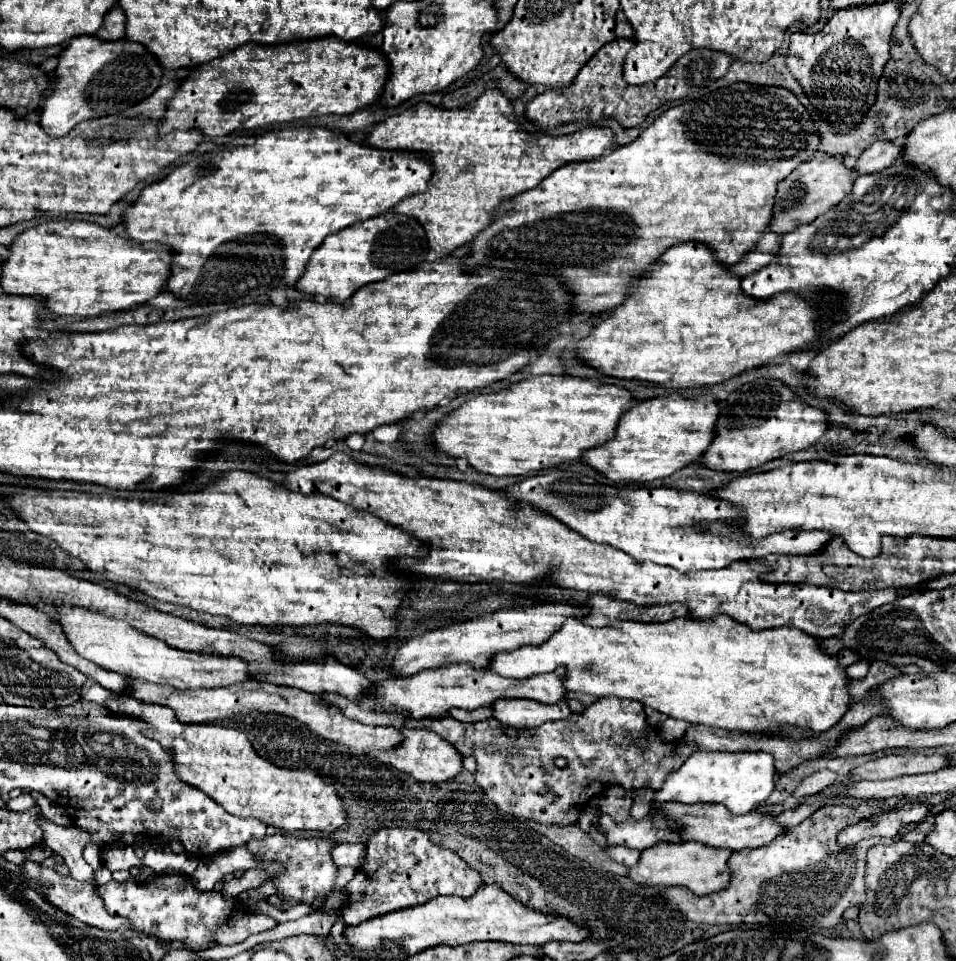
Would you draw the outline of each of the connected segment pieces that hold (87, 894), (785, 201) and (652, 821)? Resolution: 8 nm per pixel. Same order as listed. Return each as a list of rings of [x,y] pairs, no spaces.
[[[25,862],[25,864],[21,866],[21,872],[23,872],[23,876],[27,876],[27,878],[39,880],[39,882],[43,884],[45,892],[47,892],[49,902],[51,902],[53,906],[57,906],[59,910],[67,912],[69,916],[73,916],[73,918],[77,918],[77,920],[81,920],[81,922],[85,922],[85,924],[89,924],[89,926],[103,928],[105,932],[119,932],[119,934],[123,934],[125,938],[133,938],[133,936],[143,938],[143,932],[135,930],[127,918],[111,916],[111,914],[105,910],[105,904],[103,904],[103,900],[101,900],[97,888],[95,888],[93,884],[79,882],[79,880],[75,880],[73,876],[61,876],[61,874],[57,874],[53,868],[39,868],[39,864],[35,864],[35,862]]]
[[[813,156],[811,160],[799,164],[787,178],[783,178],[777,186],[775,206],[773,206],[773,220],[769,222],[769,230],[777,234],[787,234],[795,230],[801,224],[813,222],[817,216],[829,212],[851,192],[855,176],[851,176],[851,170],[843,166],[843,160],[839,156]]]
[[[599,816],[599,828],[607,838],[607,846],[627,846],[637,850],[647,850],[657,846],[659,842],[685,842],[679,836],[679,830],[667,826],[667,822],[659,816],[647,816],[641,820],[625,820],[615,822],[611,816]]]

